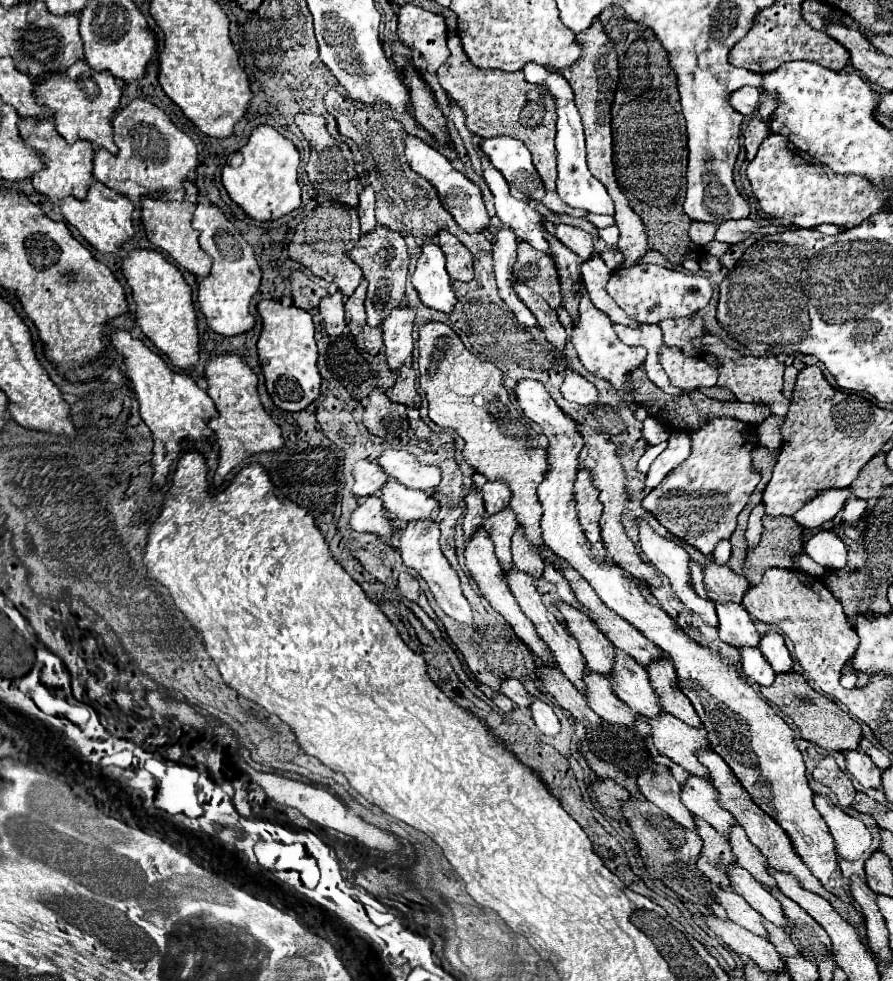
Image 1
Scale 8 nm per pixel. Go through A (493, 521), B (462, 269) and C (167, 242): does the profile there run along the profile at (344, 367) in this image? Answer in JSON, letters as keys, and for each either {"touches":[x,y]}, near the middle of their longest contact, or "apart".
{"A":"apart","B":"apart","C":"apart"}

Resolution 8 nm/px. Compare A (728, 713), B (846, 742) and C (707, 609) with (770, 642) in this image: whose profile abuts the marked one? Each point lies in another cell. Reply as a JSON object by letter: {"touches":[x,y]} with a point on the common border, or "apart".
{"A":"apart","B":{"touches":[784,672]},"C":"apart"}

